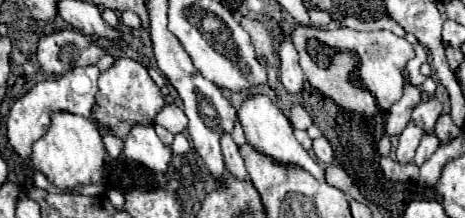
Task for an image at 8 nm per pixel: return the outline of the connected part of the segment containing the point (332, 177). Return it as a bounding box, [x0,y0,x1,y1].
[326,164,364,200]

